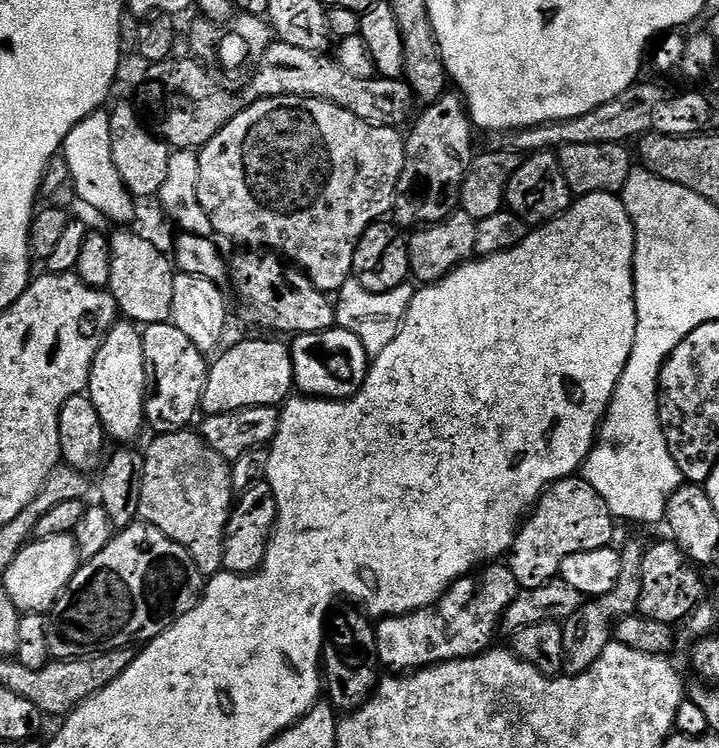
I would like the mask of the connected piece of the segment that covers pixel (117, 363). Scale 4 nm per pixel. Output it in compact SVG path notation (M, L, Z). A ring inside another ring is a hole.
M118 322L113 326L108 333L106 338L102 342L102 346L98 350L98 354L94 354L94 362L92 363L92 369L90 370L90 378L88 379L88 386L86 389L86 395L90 398L90 402L94 402L94 410L98 410L98 418L102 418L102 426L104 427L105 433L109 437L112 436L116 442L132 442L132 439L139 434L140 431L145 431L146 421L144 419L144 395L146 394L146 354L142 350L142 342L144 341L141 329L137 325L131 322Z

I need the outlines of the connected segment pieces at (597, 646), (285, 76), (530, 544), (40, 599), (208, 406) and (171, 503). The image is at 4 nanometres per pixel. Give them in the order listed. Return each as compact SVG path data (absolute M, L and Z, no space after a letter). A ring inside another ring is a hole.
M636 540L630 541L625 548L621 547L619 553L622 571L618 574L618 582L614 582L614 590L610 590L610 594L585 599L584 605L570 614L568 620L563 621L562 658L567 675L577 676L590 670L590 666L594 666L594 662L602 658L602 650L613 643L617 622L627 616L637 615L642 598L642 558L645 551L645 545L640 545Z
M283 42L270 43L259 56L260 65L257 66L252 81L244 88L245 105L271 96L305 96L342 106L342 110L350 110L350 114L362 118L362 122L370 122L383 128L400 130L404 123L407 125L413 119L412 88L403 79L391 80L378 75L365 79L352 78L331 55L298 50L298 46Z
M579 475L567 476L557 484L553 484L536 501L535 508L528 513L524 523L520 525L520 530L512 543L512 550L506 557L507 566L520 583L521 589L537 588L559 577L562 562L566 562L570 554L578 554L582 550L602 550L609 547L613 543L612 524L614 525L614 518L606 502L598 498L598 490L594 490L594 486L590 486L590 482L586 482Z
M75 535L55 536L45 540L33 539L20 549L14 562L10 562L2 578L2 587L21 614L47 614L56 604L56 599L66 590L70 578L74 578L81 563Z
M280 338L264 339L268 340L244 340L233 348L225 347L215 357L217 360L211 361L200 403L200 412L204 416L230 414L247 408L280 406L293 395L294 366L291 347L287 343L283 344L280 341L283 339Z
M192 430L165 432L155 437L149 448L143 449L144 473L142 474L142 496L139 519L166 534L198 566L201 576L211 578L220 575L224 567L224 535L232 513L234 493L232 491L232 466L204 441L203 436Z

